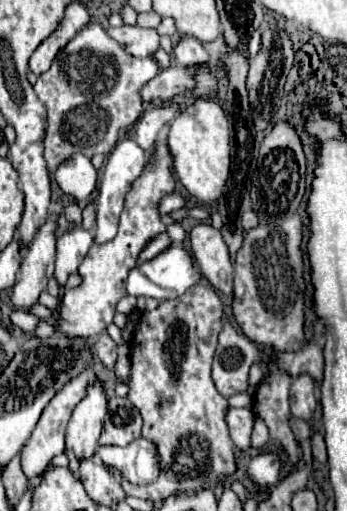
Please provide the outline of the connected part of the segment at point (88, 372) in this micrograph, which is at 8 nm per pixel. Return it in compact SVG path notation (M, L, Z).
M87 367L87 369L81 371L75 379L67 381L67 383L63 385L63 389L61 389L61 391L49 401L49 405L43 409L43 415L41 415L41 419L39 419L39 423L37 423L31 439L29 439L29 441L25 443L25 447L21 449L21 465L23 465L23 473L25 473L27 477L39 475L55 455L61 455L61 453L63 453L65 425L67 425L67 421L69 421L75 405L87 395L87 387L89 387L89 385L95 385L95 381L97 381L97 377L95 377L93 367Z

